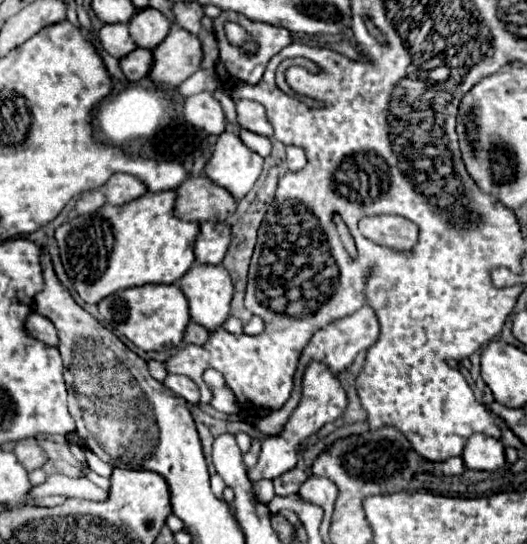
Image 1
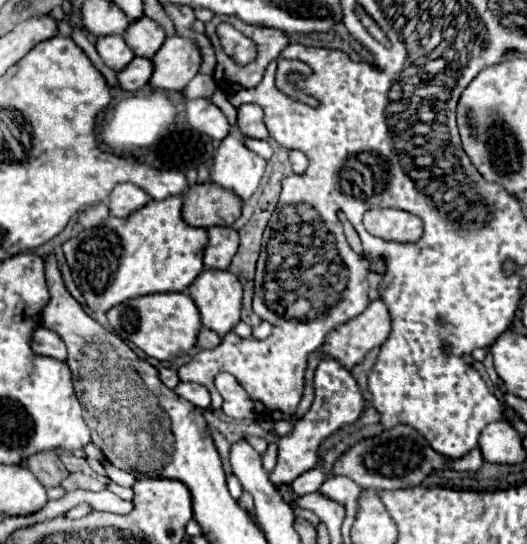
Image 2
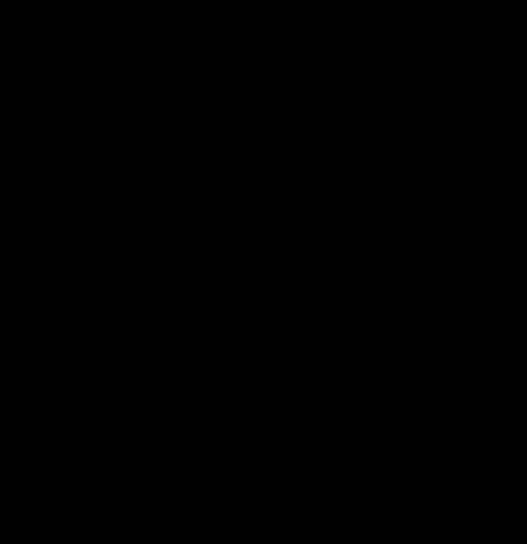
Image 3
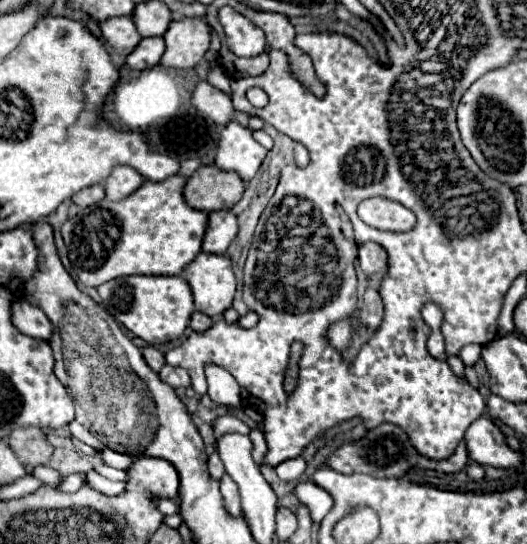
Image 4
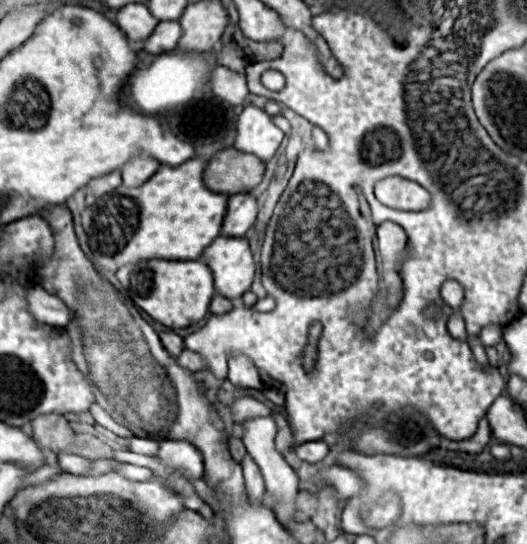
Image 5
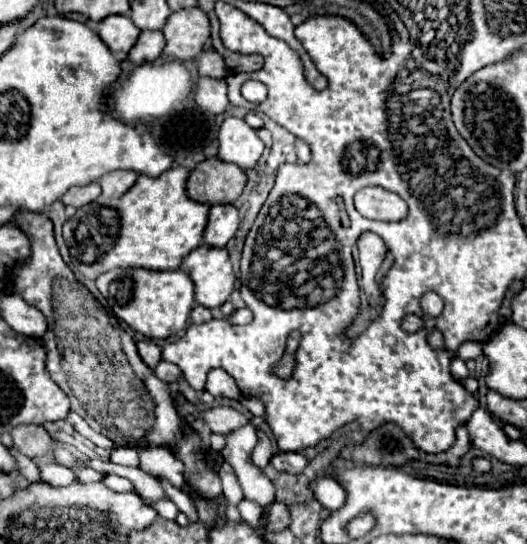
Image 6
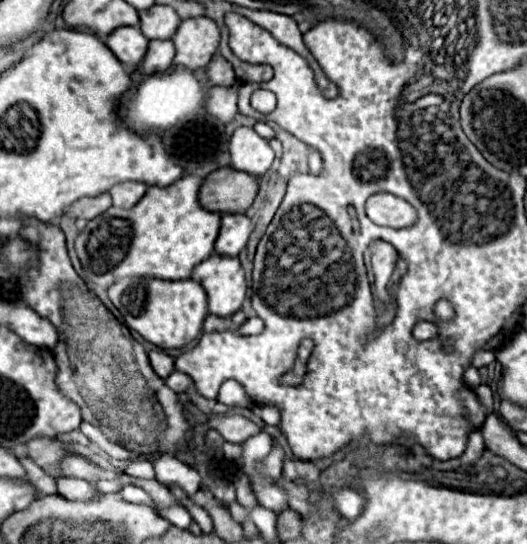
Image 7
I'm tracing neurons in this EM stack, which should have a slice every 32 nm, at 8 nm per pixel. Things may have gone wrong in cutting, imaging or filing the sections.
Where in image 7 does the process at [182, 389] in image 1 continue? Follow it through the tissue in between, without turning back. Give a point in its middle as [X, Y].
[177, 382]

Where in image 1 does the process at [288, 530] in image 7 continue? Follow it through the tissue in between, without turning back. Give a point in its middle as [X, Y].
[285, 531]

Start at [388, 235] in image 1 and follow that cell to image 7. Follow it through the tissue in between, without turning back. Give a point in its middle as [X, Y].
[384, 209]

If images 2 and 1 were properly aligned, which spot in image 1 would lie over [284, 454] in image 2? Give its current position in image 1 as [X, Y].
[267, 452]

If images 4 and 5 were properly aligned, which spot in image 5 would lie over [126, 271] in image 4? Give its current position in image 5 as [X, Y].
[145, 256]

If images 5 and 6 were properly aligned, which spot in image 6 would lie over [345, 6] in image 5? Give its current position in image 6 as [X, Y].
[326, 18]

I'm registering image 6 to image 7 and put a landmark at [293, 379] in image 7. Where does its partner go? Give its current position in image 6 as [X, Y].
[280, 370]

